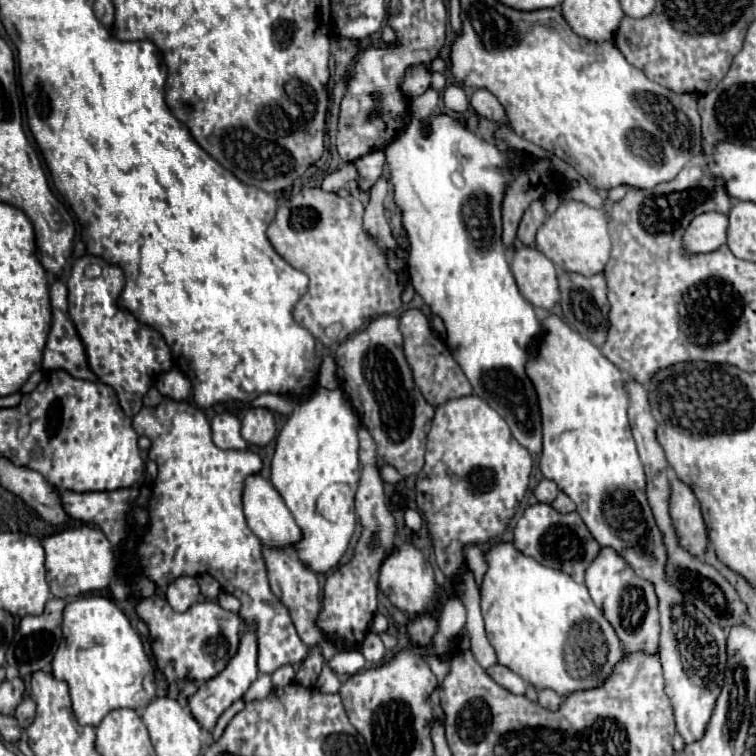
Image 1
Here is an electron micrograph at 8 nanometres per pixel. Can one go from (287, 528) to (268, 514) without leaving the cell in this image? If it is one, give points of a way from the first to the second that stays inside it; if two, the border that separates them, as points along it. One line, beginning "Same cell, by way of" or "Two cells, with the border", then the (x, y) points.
Same cell, by way of (276, 523)

